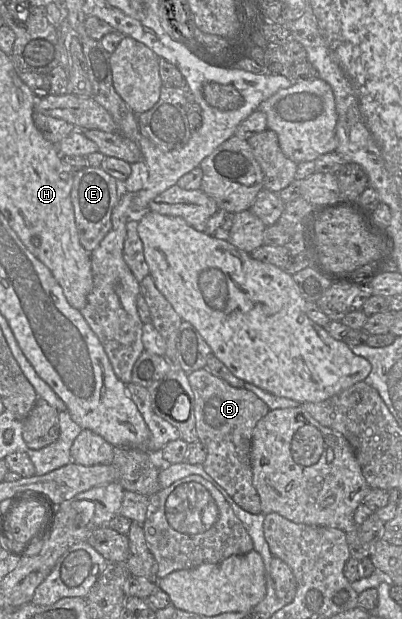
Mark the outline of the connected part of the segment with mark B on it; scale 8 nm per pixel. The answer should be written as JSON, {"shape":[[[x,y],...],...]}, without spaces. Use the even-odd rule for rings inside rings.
{"shape":[[[206,368],[189,373],[188,380],[195,399],[196,433],[207,449],[202,464],[205,472],[245,511],[261,513],[260,497],[252,483],[251,446],[254,428],[269,407],[253,392],[231,386]]]}

